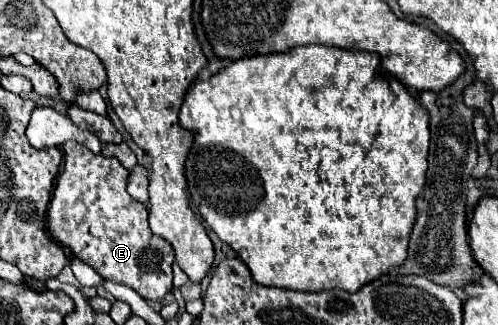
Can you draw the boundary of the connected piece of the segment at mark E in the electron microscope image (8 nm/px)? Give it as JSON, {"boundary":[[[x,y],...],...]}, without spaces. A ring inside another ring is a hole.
{"boundary":[[[64,144],[64,172],[56,180],[56,188],[52,194],[50,210],[48,210],[48,228],[50,234],[72,248],[72,252],[92,266],[104,280],[128,284],[134,288],[144,300],[162,300],[168,290],[172,290],[172,262],[174,250],[172,244],[164,238],[158,238],[148,228],[148,208],[134,200],[126,192],[128,184],[128,170],[116,160],[106,156],[96,156],[82,144]]]}

